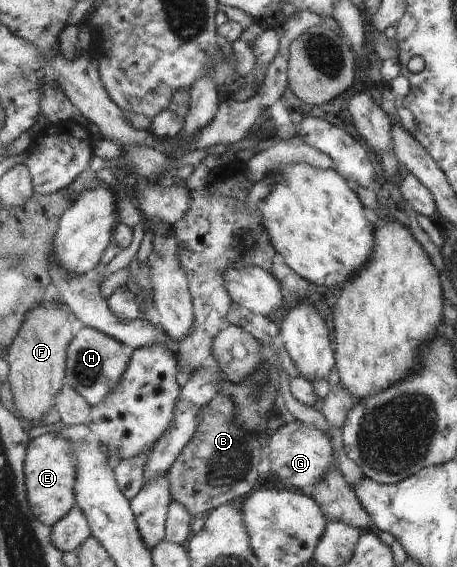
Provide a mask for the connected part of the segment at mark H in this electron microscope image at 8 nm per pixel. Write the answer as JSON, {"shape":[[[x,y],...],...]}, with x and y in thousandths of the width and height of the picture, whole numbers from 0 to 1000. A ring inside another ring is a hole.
{"shape":[[[184,573],[171,580],[149,614],[144,677],[160,683],[197,714],[219,714],[241,690],[263,679],[284,637],[287,619],[276,607],[201,575]]]}

